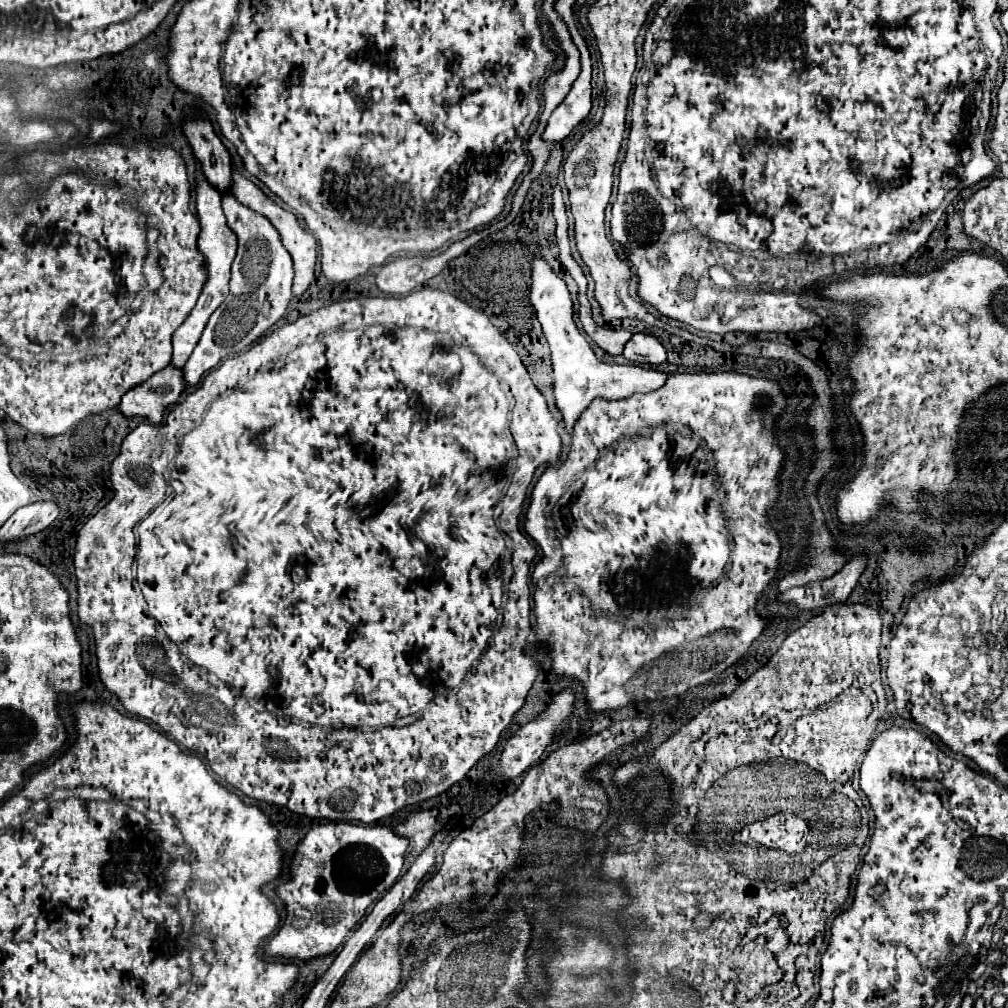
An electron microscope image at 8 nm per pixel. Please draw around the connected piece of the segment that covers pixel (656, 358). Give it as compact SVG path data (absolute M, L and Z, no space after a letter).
M634 334L624 348L624 358L632 364L662 364L666 350L654 336Z

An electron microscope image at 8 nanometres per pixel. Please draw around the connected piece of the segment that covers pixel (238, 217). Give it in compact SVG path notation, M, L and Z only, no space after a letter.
M234 194L222 196L222 208L228 218L228 226L238 236L238 254L232 264L230 294L210 316L200 342L182 368L186 388L200 384L204 374L218 366L230 354L248 350L254 340L264 336L264 332L284 316L292 298L292 258L282 246L276 228L264 216L258 216L254 210L242 206L234 198Z

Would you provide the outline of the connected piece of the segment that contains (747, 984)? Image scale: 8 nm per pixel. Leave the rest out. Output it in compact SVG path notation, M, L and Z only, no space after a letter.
M758 936L738 952L736 996L742 1000L758 998L766 986L778 984L784 978L784 970L778 966L774 954L764 948L764 942L766 938Z

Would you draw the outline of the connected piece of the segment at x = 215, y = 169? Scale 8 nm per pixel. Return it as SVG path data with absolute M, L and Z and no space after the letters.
M202 118L184 122L184 134L192 146L194 158L202 166L206 180L222 194L232 190L232 162L230 154L214 134L212 124Z

